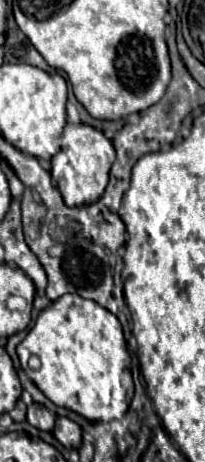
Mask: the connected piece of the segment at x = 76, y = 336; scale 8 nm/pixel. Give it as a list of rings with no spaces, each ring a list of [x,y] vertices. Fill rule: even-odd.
[[[64,294],[54,300],[46,310],[42,310],[36,318],[36,324],[30,328],[26,338],[18,346],[20,366],[28,374],[28,378],[44,392],[48,400],[52,400],[60,408],[68,408],[86,420],[108,422],[114,418],[122,418],[129,409],[134,394],[134,383],[131,373],[131,357],[127,343],[124,342],[122,326],[118,318],[106,308],[98,306],[94,300],[80,298],[78,294]],[[36,354],[42,362],[40,370],[28,368],[28,358]]]

